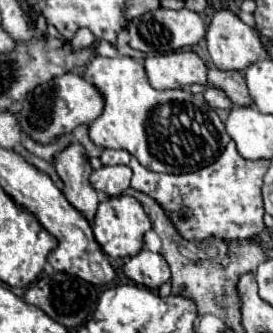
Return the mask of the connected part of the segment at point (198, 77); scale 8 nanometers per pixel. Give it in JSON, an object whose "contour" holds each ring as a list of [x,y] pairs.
{"contour":[[[180,50],[172,54],[146,58],[144,68],[146,68],[150,84],[156,90],[188,88],[192,84],[202,84],[202,86],[208,84],[206,80],[208,68],[204,60],[192,50]]]}

